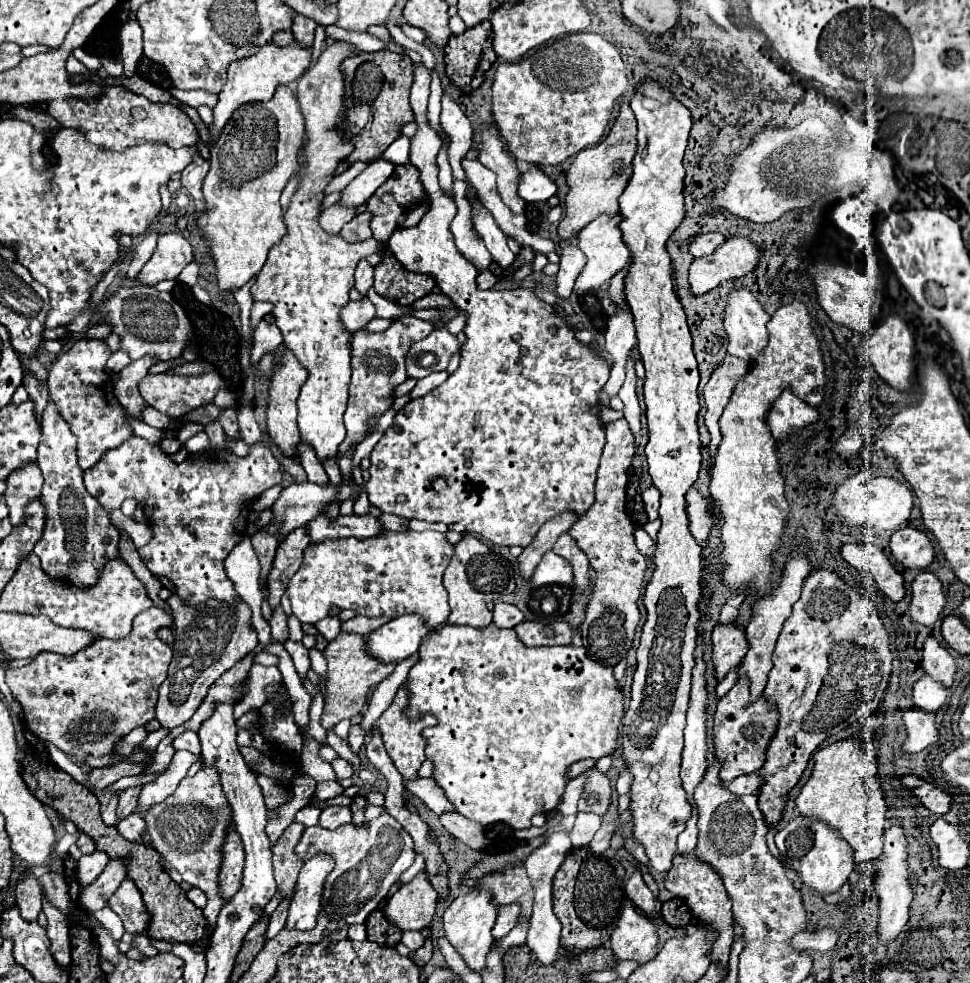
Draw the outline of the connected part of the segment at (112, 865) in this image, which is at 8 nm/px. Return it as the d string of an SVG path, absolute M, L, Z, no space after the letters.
M116 859L110 861L106 865L106 869L96 877L94 883L90 883L88 887L82 887L80 897L78 897L78 905L90 913L104 909L108 905L108 899L120 887L122 879L126 879L126 865Z

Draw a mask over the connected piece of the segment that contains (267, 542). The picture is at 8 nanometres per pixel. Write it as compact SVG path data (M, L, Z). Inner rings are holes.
M260 529L252 537L252 543L254 543L254 551L256 551L256 555L260 559L260 565L262 565L260 579L266 579L268 577L268 571L272 567L272 561L274 561L274 553L276 553L276 547L278 547L278 539L276 537L270 537L266 533L266 529Z

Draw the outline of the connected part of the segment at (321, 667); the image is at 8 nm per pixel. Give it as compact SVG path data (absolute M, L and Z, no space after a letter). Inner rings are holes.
M316 647L310 649L310 661L312 661L312 671L316 671L322 677L324 671L326 671L326 659L324 659L324 655Z

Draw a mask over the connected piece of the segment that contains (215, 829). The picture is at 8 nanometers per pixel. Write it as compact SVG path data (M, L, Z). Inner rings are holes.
M202 767L194 777L184 777L176 787L176 791L166 801L152 805L142 817L146 821L146 833L150 835L150 845L156 851L160 851L160 855L170 867L178 869L184 881L188 881L194 887L200 887L208 897L208 903L202 909L208 921L206 933L202 939L190 945L194 953L204 953L212 929L216 927L216 917L220 913L220 907L224 905L224 901L218 897L216 871L220 869L220 843L224 841L224 831L232 821L232 809L222 793L220 777L216 775L216 771L212 771L212 767Z

